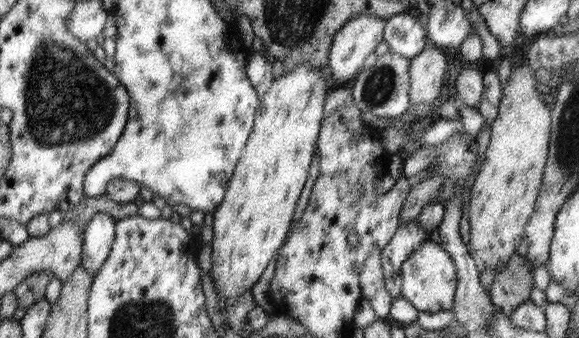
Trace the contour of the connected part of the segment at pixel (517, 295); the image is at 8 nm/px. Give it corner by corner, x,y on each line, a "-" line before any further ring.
517,254
507,261
507,267
496,272
487,291
493,307
511,315
526,300
530,300
530,293
534,287
527,256

